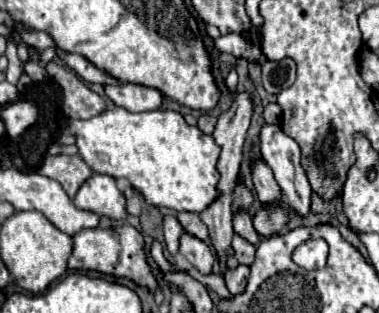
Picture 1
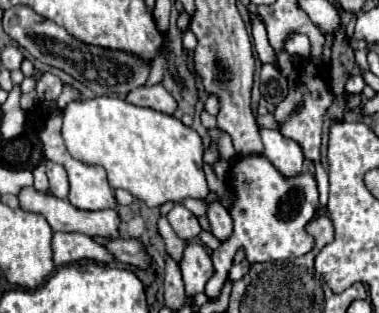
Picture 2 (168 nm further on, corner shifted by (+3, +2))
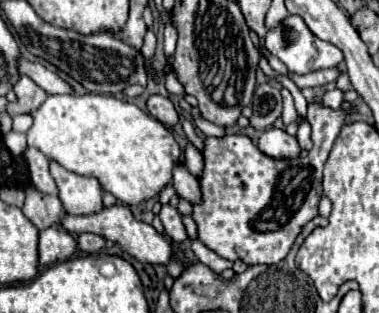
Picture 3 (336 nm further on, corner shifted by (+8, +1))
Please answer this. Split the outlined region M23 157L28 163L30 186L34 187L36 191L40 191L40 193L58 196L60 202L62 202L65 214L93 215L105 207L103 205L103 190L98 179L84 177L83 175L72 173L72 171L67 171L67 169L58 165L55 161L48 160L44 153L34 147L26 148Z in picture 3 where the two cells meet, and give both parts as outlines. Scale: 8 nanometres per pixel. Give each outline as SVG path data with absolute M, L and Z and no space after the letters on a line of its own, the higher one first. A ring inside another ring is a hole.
M30 147L26 148L23 157L28 163L30 186L34 187L36 191L40 191L40 193L58 196L59 191L56 182L49 171L49 160L44 156L44 153L39 149Z
M49 160L49 171L56 182L58 198L65 214L93 215L105 207L98 179L67 171L52 160Z

